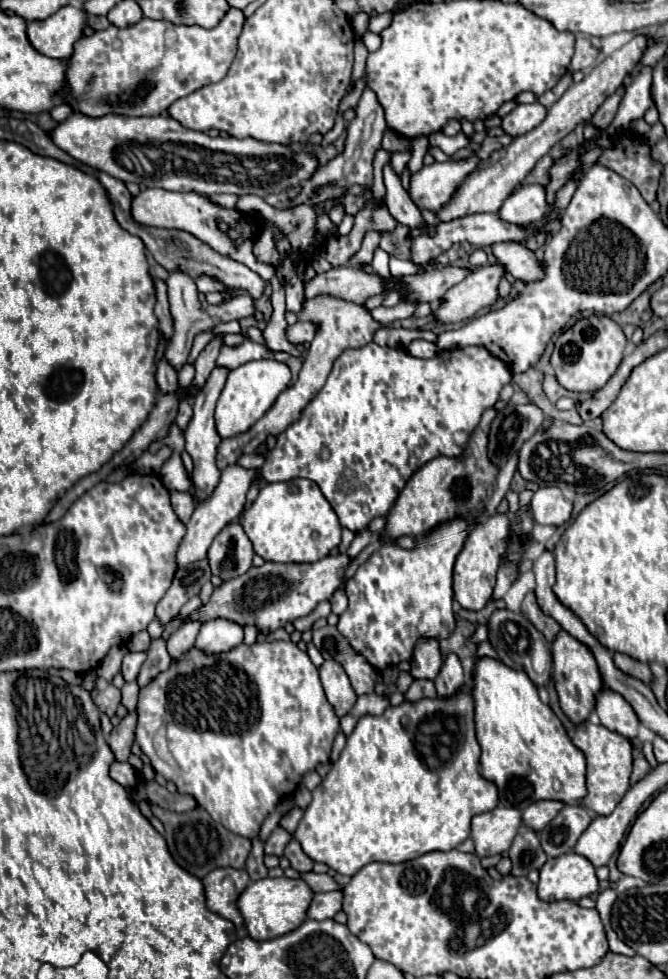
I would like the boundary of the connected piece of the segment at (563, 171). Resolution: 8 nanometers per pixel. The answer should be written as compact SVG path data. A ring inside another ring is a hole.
M575 149L571 155L563 157L561 161L557 161L557 163L549 169L549 175L551 175L551 183L547 185L547 203L549 203L549 205L553 203L557 189L573 175L579 155L581 155L581 149Z

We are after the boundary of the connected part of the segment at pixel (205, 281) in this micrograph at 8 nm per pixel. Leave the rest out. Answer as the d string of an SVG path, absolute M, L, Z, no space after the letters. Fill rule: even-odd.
M197 277L195 285L199 293L209 293L209 291L227 291L227 285L223 281L215 281L215 277Z

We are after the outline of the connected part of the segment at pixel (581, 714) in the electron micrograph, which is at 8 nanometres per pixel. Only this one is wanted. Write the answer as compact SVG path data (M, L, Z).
M567 631L559 633L559 637L555 637L555 641L551 643L551 653L553 653L553 681L555 681L555 689L559 693L561 709L567 713L567 717L573 723L583 723L589 717L589 713L593 711L595 693L603 687L597 663L593 659L591 651L577 639L573 639Z

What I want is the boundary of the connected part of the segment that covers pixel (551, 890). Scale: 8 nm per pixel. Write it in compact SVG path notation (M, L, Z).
M565 853L549 859L539 873L541 877L537 887L539 899L543 901L579 901L581 897L595 895L599 891L595 867L585 857L579 857L579 853Z

